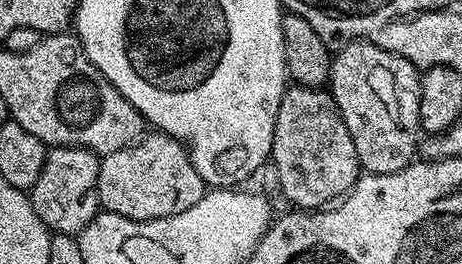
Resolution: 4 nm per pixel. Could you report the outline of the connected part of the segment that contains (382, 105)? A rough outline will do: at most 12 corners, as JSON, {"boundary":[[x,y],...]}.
{"boundary":[[369,41],[328,85],[364,173],[412,164],[421,70]]}

